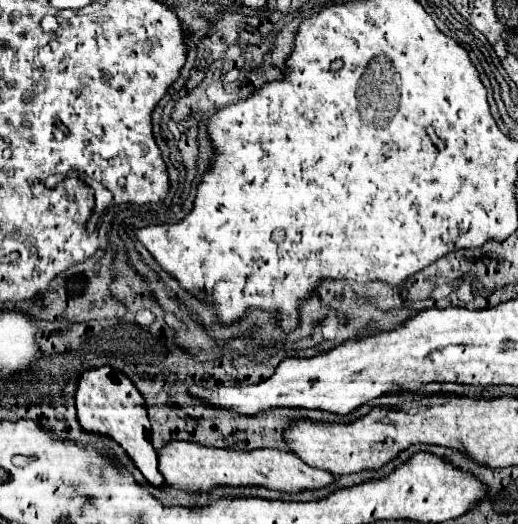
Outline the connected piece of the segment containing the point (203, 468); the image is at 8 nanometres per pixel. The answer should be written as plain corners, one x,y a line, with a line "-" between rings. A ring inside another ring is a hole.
178,439
168,441
158,453
158,471
164,475
166,483
188,491
208,491
216,485
266,485
286,493
298,493
302,489
318,489
334,481
330,473
306,465
290,451
252,449
242,453
238,449
214,449
194,441

